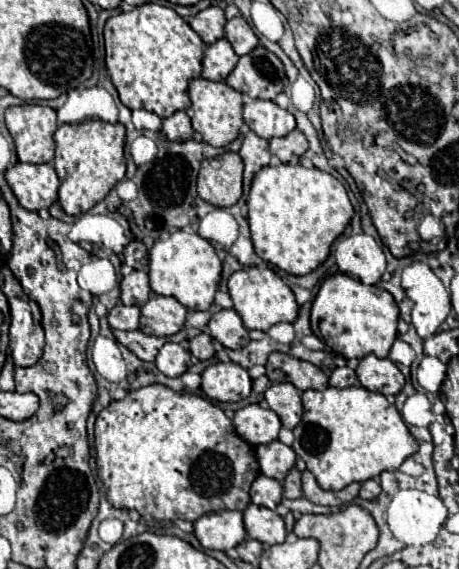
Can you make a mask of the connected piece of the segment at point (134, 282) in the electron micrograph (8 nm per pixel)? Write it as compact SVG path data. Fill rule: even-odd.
M133 270L129 276L121 278L121 302L127 306L143 306L149 300L149 276L145 270Z

